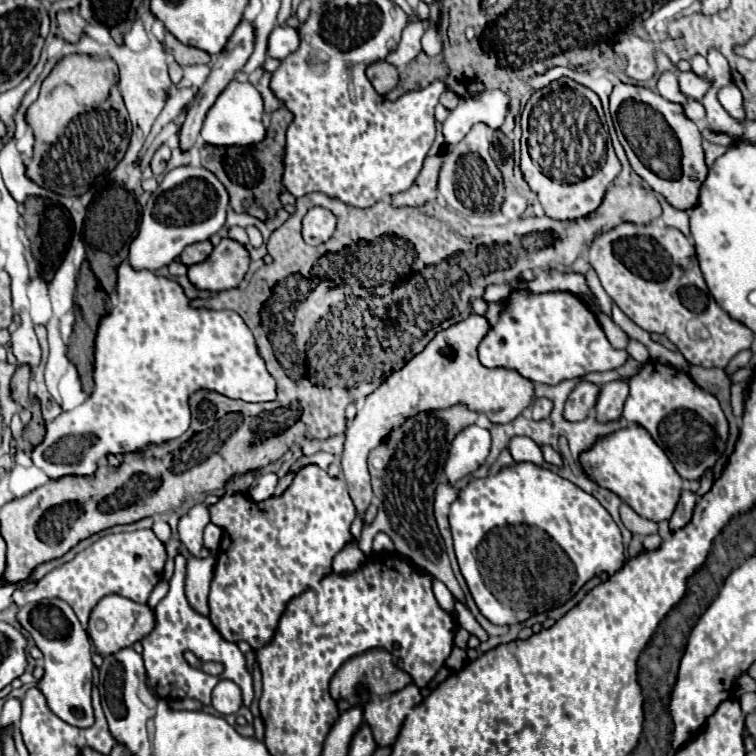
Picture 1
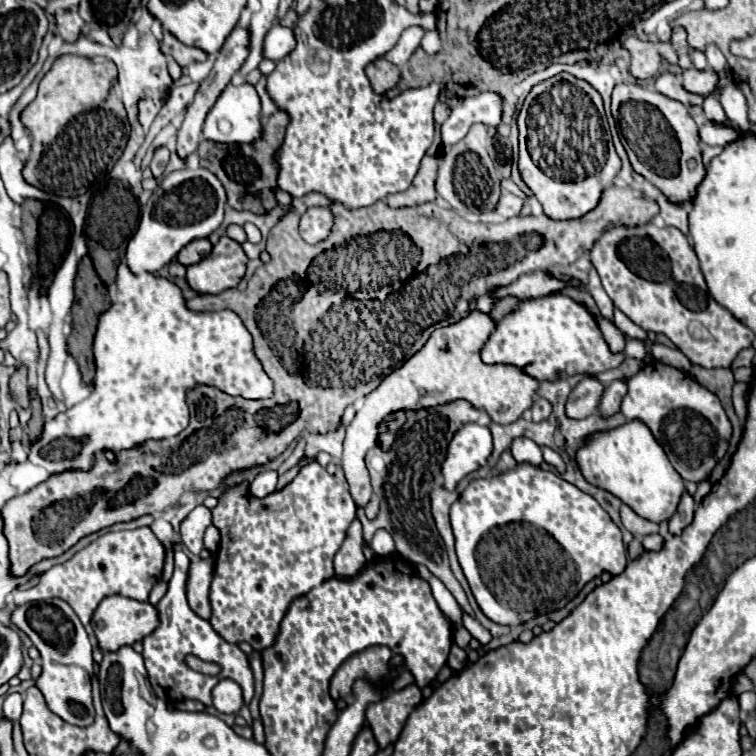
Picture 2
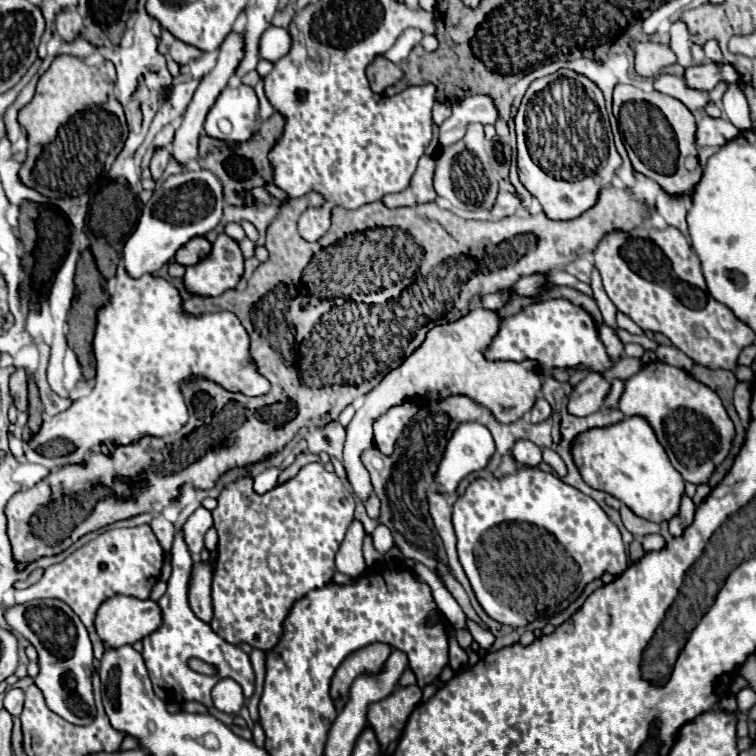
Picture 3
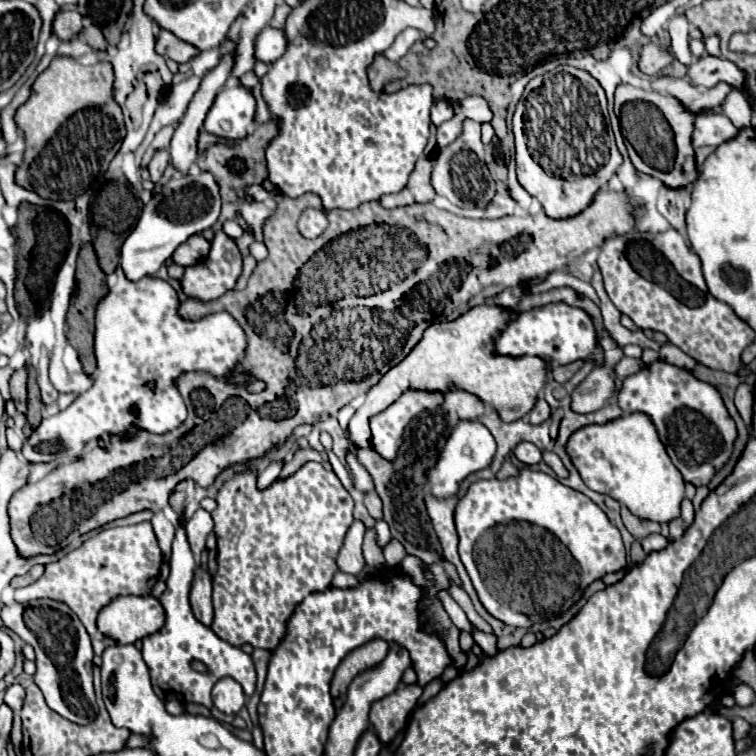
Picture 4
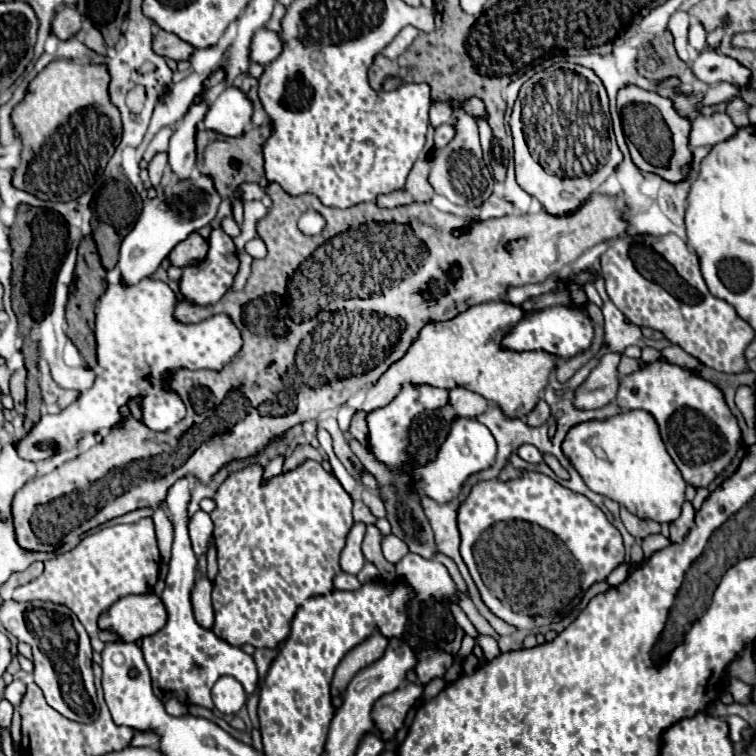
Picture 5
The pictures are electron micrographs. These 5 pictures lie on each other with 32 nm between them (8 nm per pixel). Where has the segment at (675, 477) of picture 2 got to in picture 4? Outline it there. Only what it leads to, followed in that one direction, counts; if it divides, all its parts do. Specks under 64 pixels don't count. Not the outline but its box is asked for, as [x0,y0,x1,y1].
[566,412,684,522]

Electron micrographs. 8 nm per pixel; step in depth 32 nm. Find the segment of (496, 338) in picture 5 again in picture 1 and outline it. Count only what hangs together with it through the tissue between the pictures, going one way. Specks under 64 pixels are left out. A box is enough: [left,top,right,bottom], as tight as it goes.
[332,316,534,574]

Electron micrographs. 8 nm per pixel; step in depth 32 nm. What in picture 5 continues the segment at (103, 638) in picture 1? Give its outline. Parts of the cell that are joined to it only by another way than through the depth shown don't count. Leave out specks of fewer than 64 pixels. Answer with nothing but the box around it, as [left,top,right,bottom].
[98,592,166,642]

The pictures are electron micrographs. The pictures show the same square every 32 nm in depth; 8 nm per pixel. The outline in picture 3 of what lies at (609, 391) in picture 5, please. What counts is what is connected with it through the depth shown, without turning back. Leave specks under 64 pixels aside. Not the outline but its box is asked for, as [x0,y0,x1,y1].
[568,322,624,416]

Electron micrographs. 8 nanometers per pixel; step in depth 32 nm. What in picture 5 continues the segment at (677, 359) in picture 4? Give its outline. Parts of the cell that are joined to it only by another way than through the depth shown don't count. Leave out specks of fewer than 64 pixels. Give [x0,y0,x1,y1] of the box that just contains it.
[662,346,700,370]

